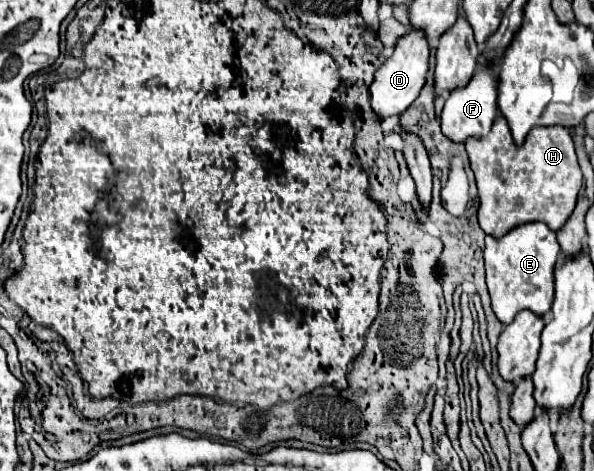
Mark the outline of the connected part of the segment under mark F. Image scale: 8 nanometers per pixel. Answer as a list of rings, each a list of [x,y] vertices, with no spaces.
[[[477,65],[475,77],[467,83],[467,89],[459,89],[459,93],[451,93],[445,101],[441,113],[441,129],[447,139],[453,143],[465,143],[469,137],[483,139],[491,131],[491,125],[497,117],[497,81],[495,81],[495,67],[491,65]]]

